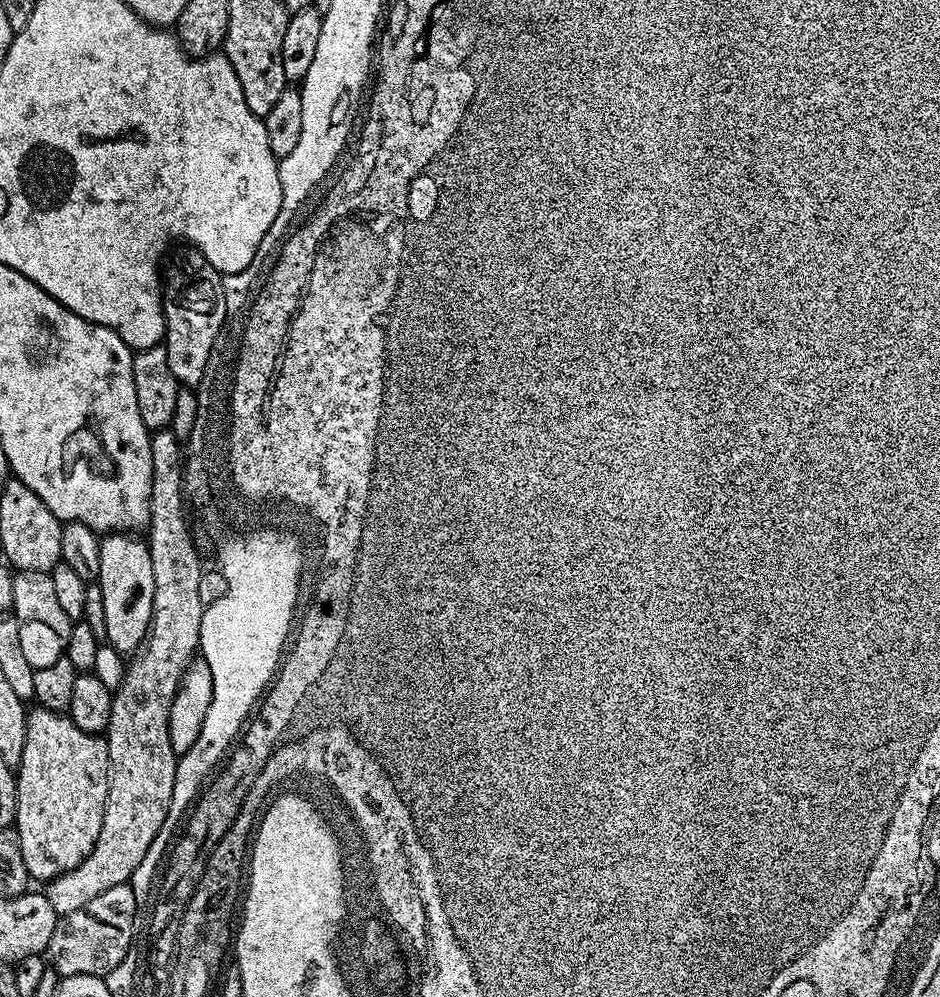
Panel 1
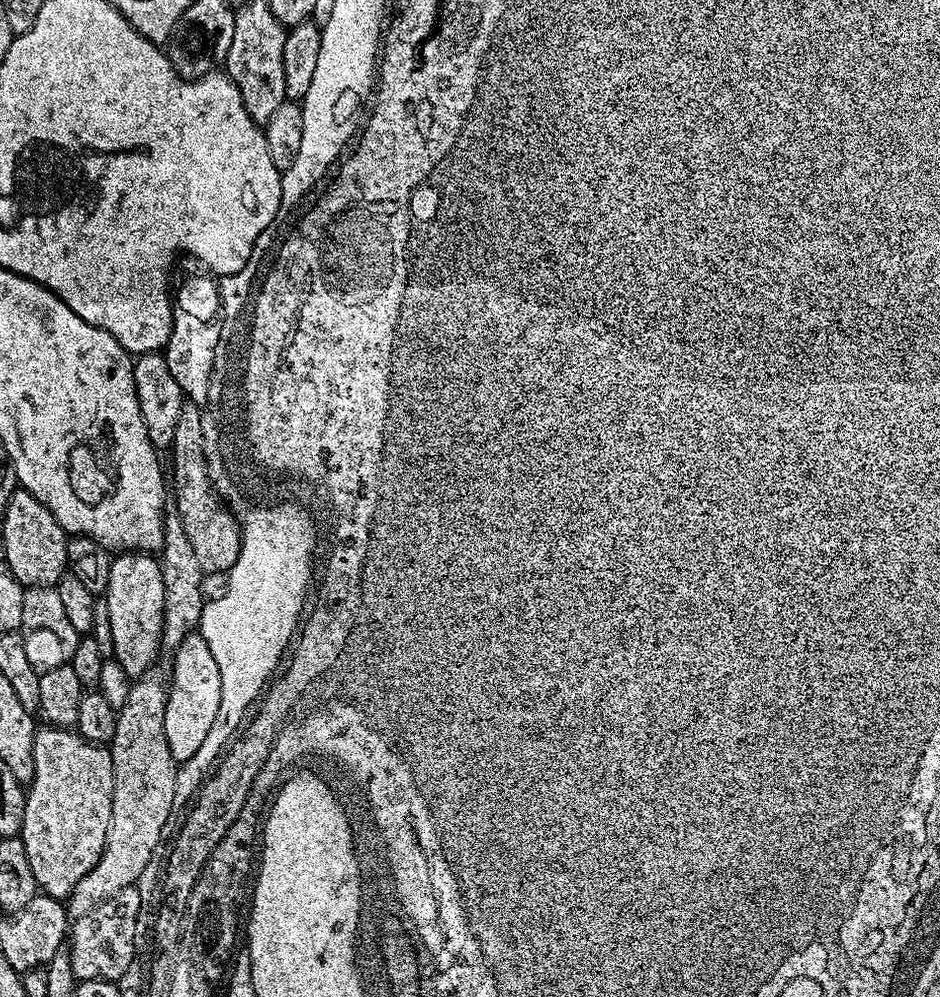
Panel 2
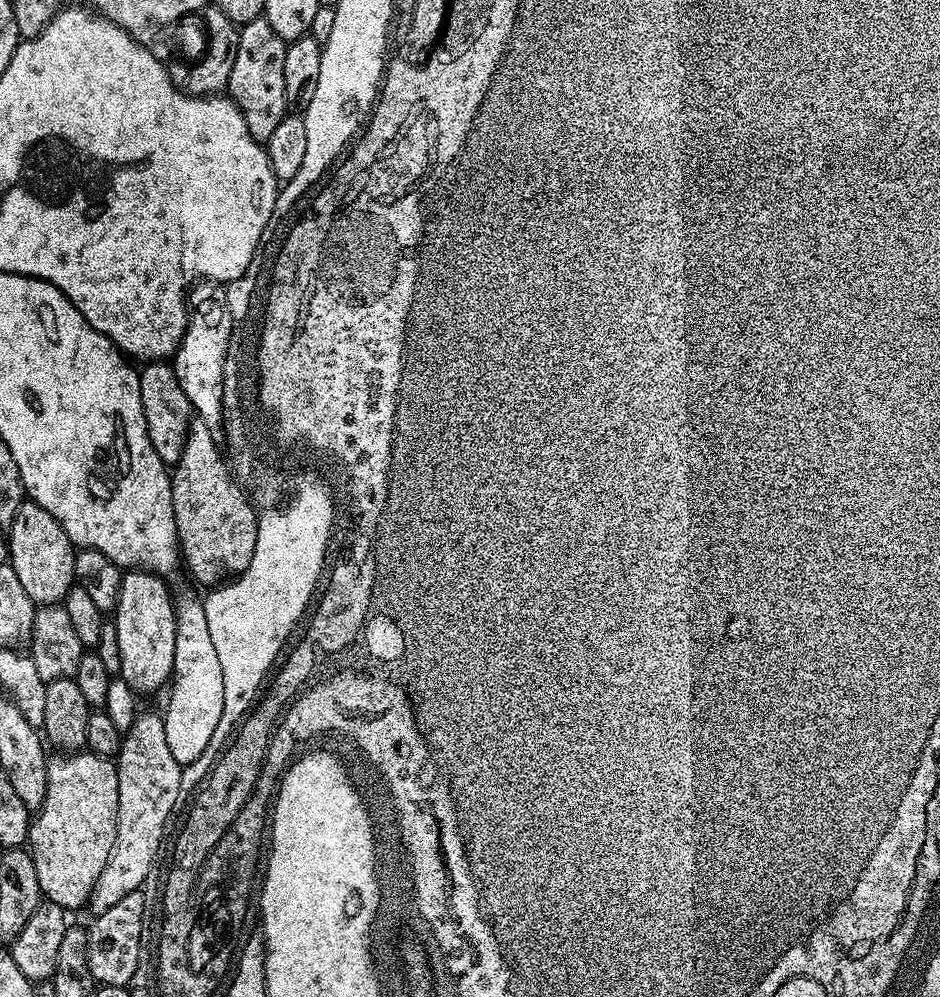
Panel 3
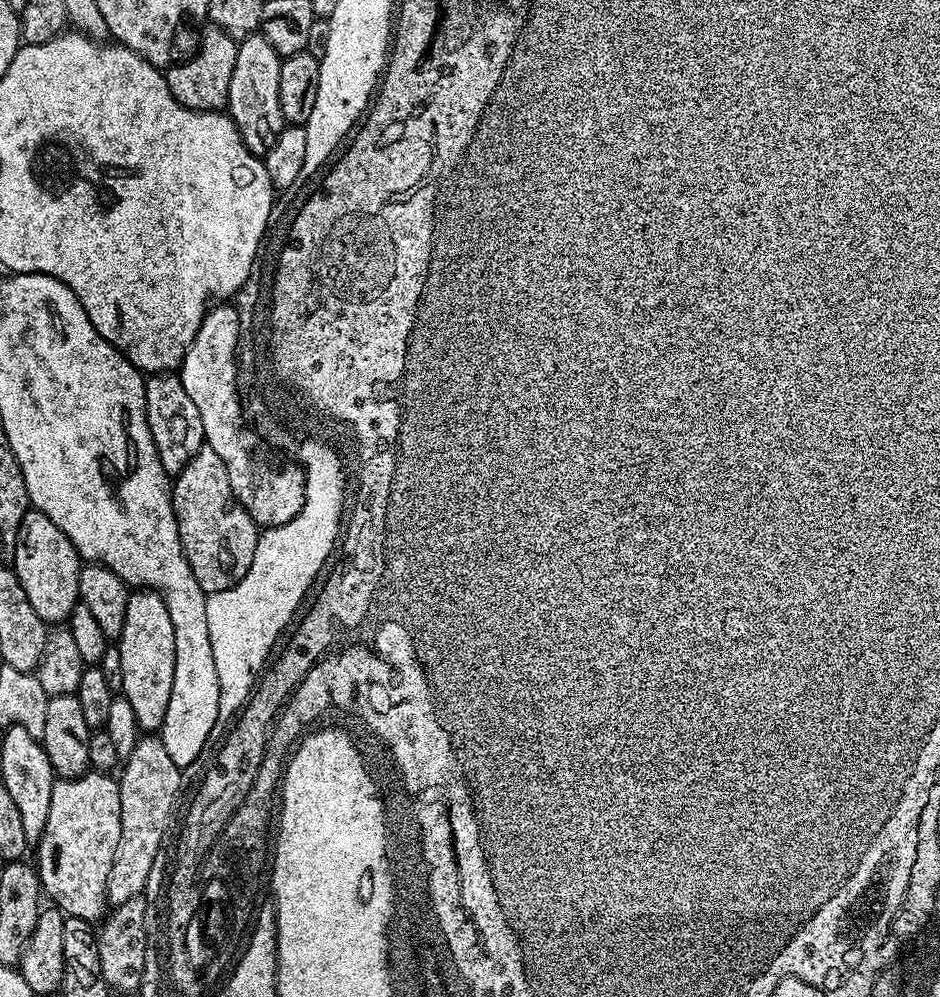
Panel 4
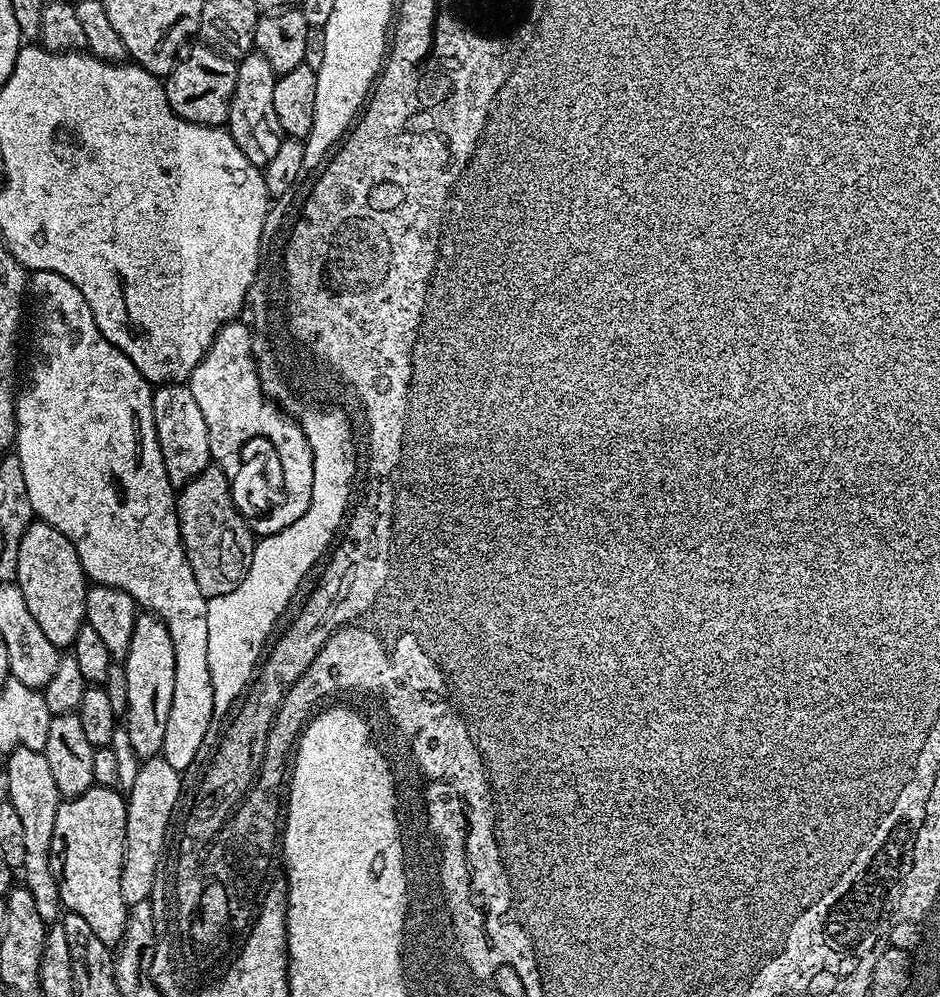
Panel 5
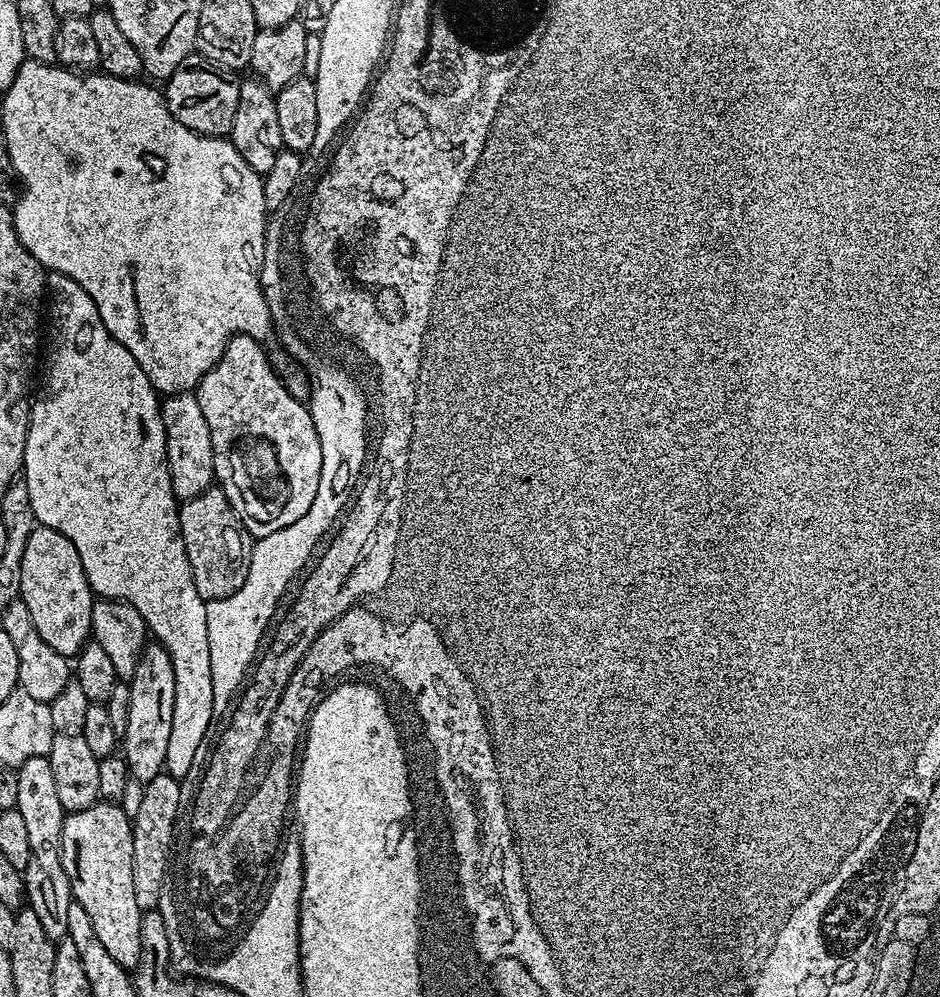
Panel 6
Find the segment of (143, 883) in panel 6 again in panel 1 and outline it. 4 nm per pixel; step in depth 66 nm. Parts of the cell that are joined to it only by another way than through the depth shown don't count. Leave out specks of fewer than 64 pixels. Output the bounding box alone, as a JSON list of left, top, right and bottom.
[46,766,176,917]

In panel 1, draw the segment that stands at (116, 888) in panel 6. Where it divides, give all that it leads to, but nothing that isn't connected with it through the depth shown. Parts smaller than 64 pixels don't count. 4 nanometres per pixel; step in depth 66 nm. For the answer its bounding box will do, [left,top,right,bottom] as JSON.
[14,707,108,882]

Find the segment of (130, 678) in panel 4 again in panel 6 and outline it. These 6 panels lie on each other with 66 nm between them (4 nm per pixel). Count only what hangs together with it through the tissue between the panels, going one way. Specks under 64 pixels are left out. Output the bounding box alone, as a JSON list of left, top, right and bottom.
[122,641,175,784]

